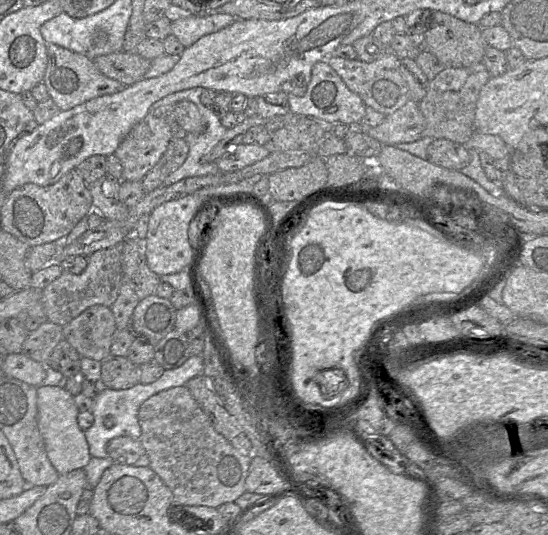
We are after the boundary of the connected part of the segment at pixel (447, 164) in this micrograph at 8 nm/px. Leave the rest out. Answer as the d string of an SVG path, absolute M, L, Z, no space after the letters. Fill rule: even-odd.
M435 139L427 148L428 161L440 167L460 171L470 162L468 145L448 139Z

